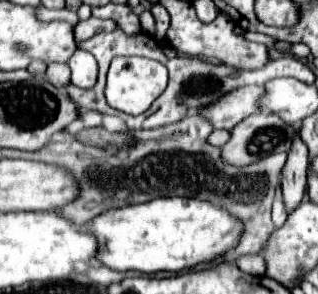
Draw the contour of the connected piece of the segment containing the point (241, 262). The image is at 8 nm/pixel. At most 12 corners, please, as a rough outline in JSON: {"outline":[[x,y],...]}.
{"outline":[[261,255],[239,257],[241,271],[265,275],[265,259]]}

